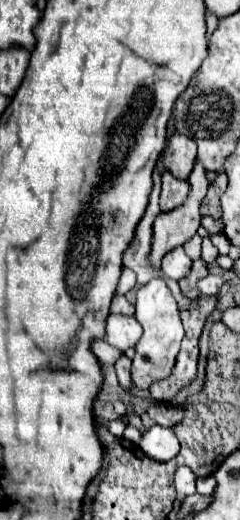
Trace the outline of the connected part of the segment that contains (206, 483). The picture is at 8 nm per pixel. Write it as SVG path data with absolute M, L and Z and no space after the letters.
M213 475L205 478L198 478L196 481L196 491L199 494L212 494L216 486L216 480Z

